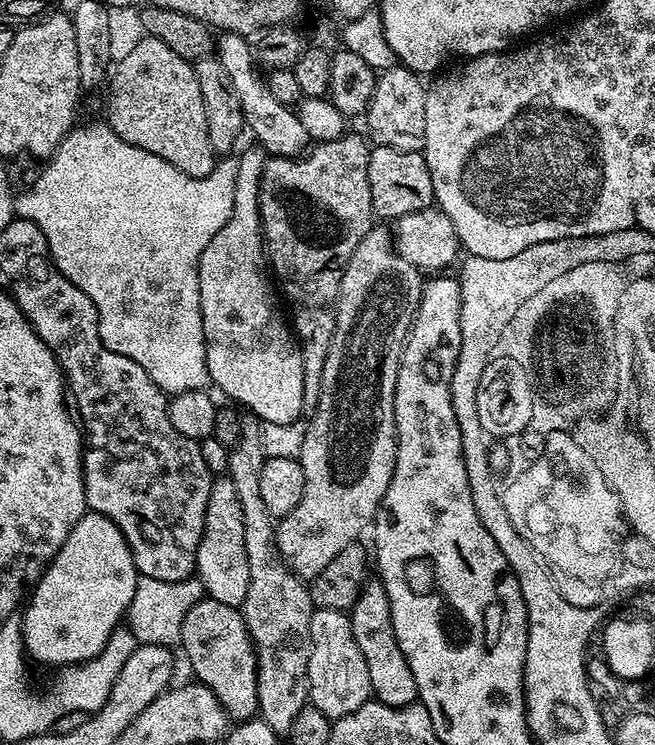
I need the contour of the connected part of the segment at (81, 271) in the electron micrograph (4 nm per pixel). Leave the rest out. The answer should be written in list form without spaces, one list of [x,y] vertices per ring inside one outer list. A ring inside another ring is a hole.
[[[107,122],[88,124],[85,128],[80,127],[73,127],[71,132],[64,135],[55,152],[47,157],[45,164],[48,165],[41,170],[40,177],[21,196],[19,193],[15,197],[15,215],[21,220],[34,222],[34,226],[38,226],[38,230],[42,230],[42,234],[46,234],[52,261],[56,263],[60,273],[66,278],[70,278],[70,282],[74,282],[74,286],[78,286],[78,290],[82,290],[82,294],[86,294],[90,298],[90,302],[94,302],[94,306],[98,310],[105,346],[138,362],[138,366],[142,366],[142,370],[146,370],[146,374],[150,374],[150,378],[154,378],[154,382],[165,394],[207,389],[210,381],[206,362],[206,342],[202,330],[198,262],[202,258],[202,250],[206,250],[206,242],[210,242],[210,238],[214,238],[214,234],[218,234],[218,230],[222,230],[222,226],[226,226],[226,222],[234,210],[234,182],[238,182],[238,159],[221,159],[216,167],[210,170],[210,174],[206,174],[202,178],[194,178],[190,174],[178,170],[170,162],[158,158],[158,154],[150,154],[150,150],[138,150],[138,146],[130,146],[130,142],[122,142],[122,138],[118,138],[118,134],[114,134],[114,130]]]

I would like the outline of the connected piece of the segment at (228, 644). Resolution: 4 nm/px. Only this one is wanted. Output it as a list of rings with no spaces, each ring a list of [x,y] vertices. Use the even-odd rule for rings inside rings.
[[[200,600],[185,614],[178,644],[183,655],[188,657],[193,677],[214,690],[218,702],[222,702],[229,718],[239,722],[253,719],[257,715],[256,646],[248,633],[240,608],[231,608],[217,600]]]

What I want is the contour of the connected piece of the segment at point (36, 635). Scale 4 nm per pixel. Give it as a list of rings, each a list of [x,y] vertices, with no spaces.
[[[91,510],[85,512],[27,597],[22,615],[25,653],[40,664],[53,664],[56,670],[93,660],[104,649],[114,629],[121,627],[134,596],[137,575],[132,547],[126,542],[122,530],[102,514]]]

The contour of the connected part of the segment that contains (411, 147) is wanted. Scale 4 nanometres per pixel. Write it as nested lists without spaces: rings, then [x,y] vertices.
[[[403,66],[381,71],[376,77],[374,98],[366,113],[368,132],[373,145],[390,146],[394,150],[418,152],[426,138],[426,84],[417,73]]]

